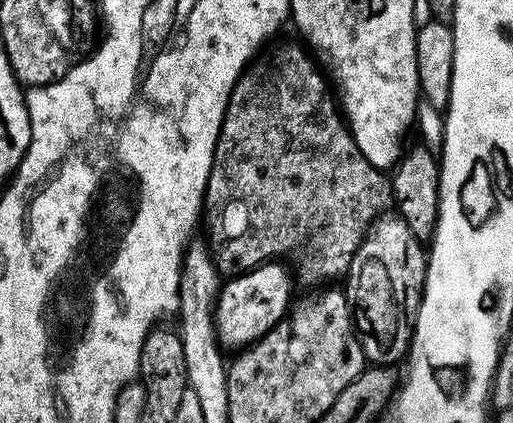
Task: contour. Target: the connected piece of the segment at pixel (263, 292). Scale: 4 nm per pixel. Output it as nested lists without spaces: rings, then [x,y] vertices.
[[[284,262],[260,264],[249,272],[225,279],[219,285],[214,305],[216,338],[221,349],[243,350],[272,331],[290,311],[293,303],[292,280],[294,284],[293,273]]]

